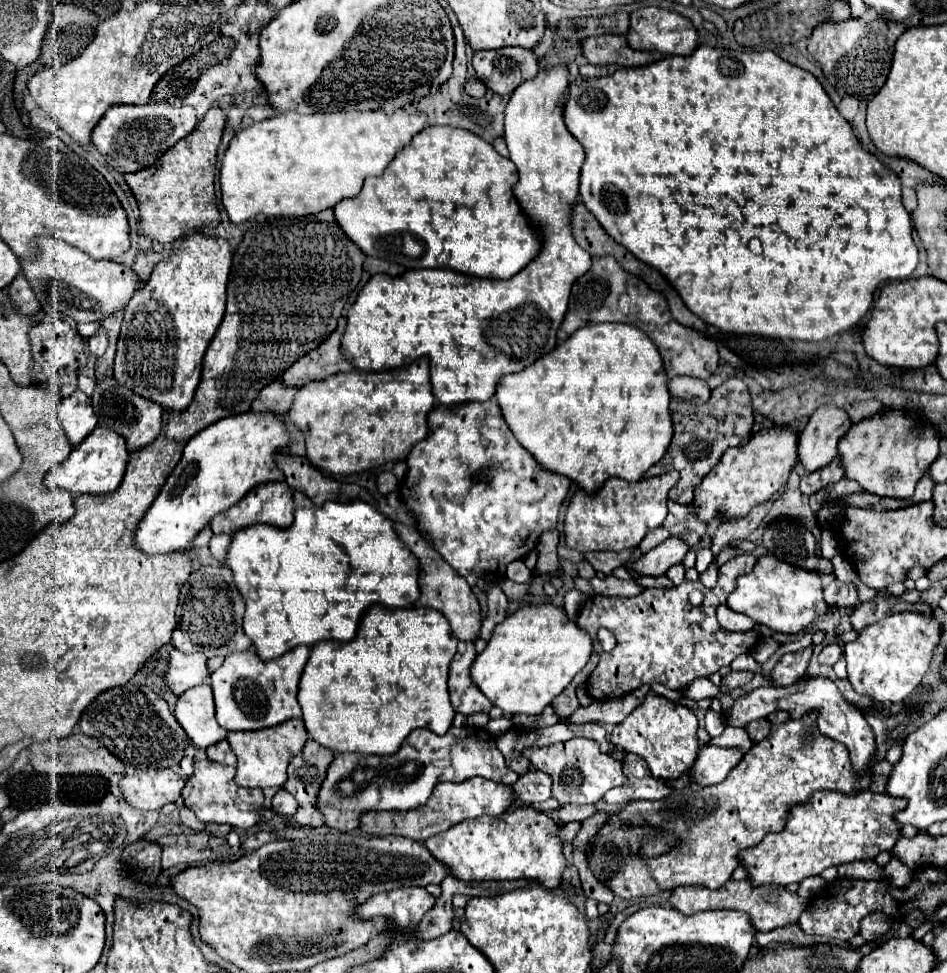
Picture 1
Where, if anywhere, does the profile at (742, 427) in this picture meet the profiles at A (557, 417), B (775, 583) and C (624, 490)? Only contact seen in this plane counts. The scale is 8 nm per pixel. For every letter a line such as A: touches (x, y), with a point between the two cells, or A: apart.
A: touches (669, 442)
B: apart
C: touches (665, 472)

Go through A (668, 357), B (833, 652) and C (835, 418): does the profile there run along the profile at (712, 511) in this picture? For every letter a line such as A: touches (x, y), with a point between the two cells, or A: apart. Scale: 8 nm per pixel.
A: apart
B: apart
C: touches (797, 446)

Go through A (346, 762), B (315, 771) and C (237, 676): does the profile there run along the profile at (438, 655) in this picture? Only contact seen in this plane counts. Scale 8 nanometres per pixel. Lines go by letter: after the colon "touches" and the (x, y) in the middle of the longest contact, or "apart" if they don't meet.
A: touches (399, 746)
B: touches (322, 745)
C: touches (298, 684)

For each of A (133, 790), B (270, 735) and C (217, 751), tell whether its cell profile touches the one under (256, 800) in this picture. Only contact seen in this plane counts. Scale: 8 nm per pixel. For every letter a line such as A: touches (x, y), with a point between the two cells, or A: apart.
A: touches (183, 786)
B: touches (240, 785)
C: touches (221, 763)

